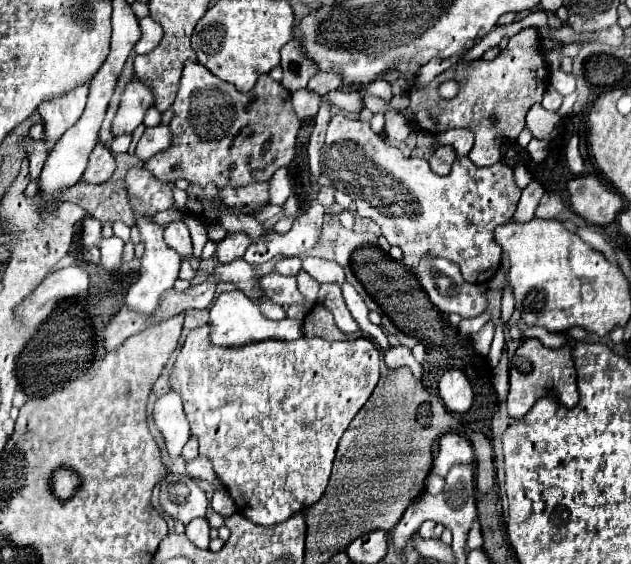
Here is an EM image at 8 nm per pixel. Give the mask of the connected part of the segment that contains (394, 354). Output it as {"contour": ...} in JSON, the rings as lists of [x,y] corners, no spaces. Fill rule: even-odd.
{"contour":[[[389,346],[385,352],[383,352],[383,360],[387,364],[387,368],[397,368],[397,366],[407,366],[415,378],[422,378],[423,368],[411,354],[409,348],[405,346]]]}

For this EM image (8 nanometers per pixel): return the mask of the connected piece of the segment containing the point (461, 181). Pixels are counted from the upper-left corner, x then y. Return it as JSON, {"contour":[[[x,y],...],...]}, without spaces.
{"contour":[[[337,114],[327,128],[321,166],[333,186],[353,198],[357,214],[377,222],[387,242],[403,250],[401,262],[411,270],[419,266],[423,256],[433,256],[455,262],[461,268],[463,280],[469,284],[487,284],[497,274],[501,266],[501,246],[495,240],[495,228],[511,222],[521,196],[521,190],[515,186],[513,170],[507,164],[497,162],[489,168],[479,168],[465,156],[455,160],[449,176],[437,176],[431,172],[427,160],[405,158],[399,148],[375,134],[367,122]]]}

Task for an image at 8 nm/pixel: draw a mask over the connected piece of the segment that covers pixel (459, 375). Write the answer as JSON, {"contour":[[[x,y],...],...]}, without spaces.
{"contour":[[[451,368],[441,376],[439,396],[451,412],[467,412],[473,402],[471,384],[459,368]]]}

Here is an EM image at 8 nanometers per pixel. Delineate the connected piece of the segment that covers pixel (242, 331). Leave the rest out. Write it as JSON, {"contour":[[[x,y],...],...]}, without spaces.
{"contour":[[[241,290],[225,292],[215,300],[215,304],[209,312],[209,328],[211,328],[211,332],[209,332],[211,344],[225,346],[225,348],[229,348],[229,346],[239,348],[239,346],[245,346],[249,342],[261,342],[261,340],[269,340],[269,338],[297,340],[303,336],[301,320],[291,320],[291,318],[283,318],[279,322],[269,320],[259,312],[257,302],[249,300]]]}

